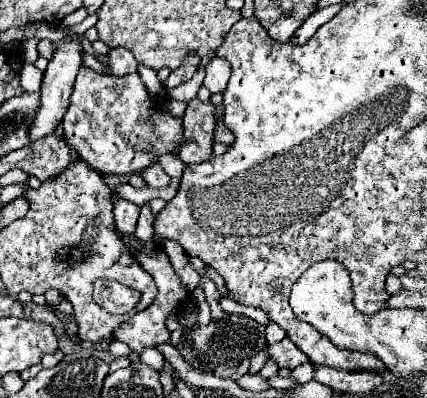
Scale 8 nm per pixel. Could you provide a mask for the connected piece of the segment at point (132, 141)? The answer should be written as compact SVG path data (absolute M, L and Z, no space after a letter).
M81 66L77 74L77 82L71 94L69 112L63 118L63 136L69 142L75 156L83 158L91 168L99 170L101 174L135 174L151 164L157 162L157 156L163 156L165 152L177 154L177 148L181 146L183 136L183 124L181 118L173 116L167 106L147 92L143 80L139 74L127 74L127 76L103 76L91 68Z

